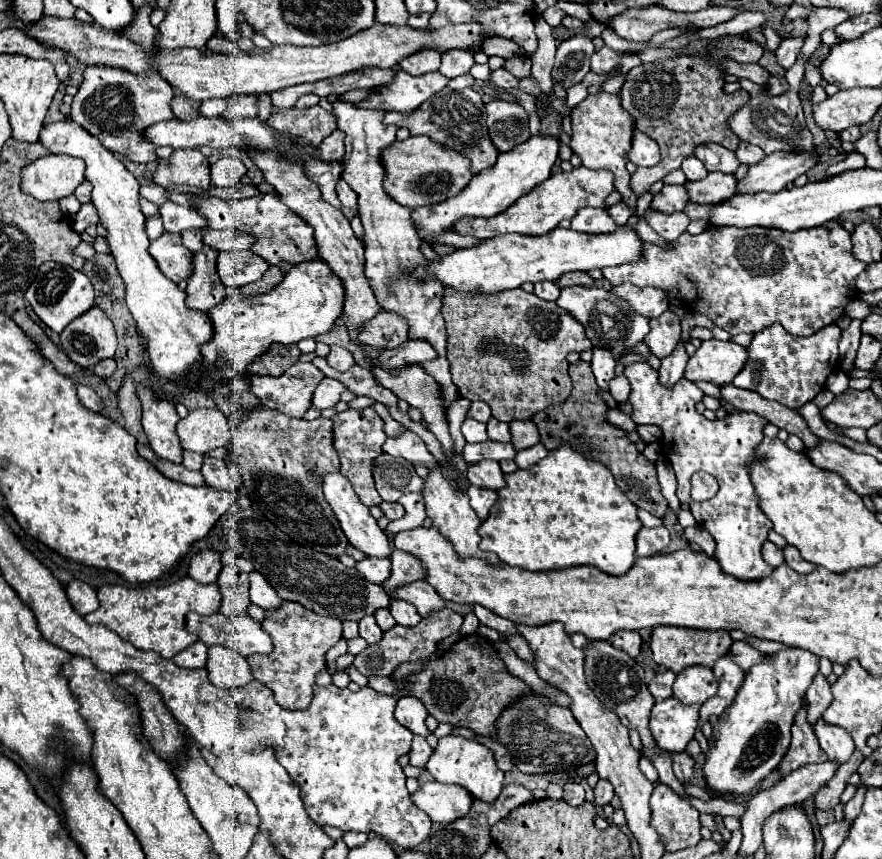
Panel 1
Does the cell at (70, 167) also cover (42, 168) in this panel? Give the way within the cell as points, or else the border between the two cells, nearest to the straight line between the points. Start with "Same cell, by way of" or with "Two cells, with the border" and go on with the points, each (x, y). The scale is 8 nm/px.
Same cell, by way of (56, 166)

